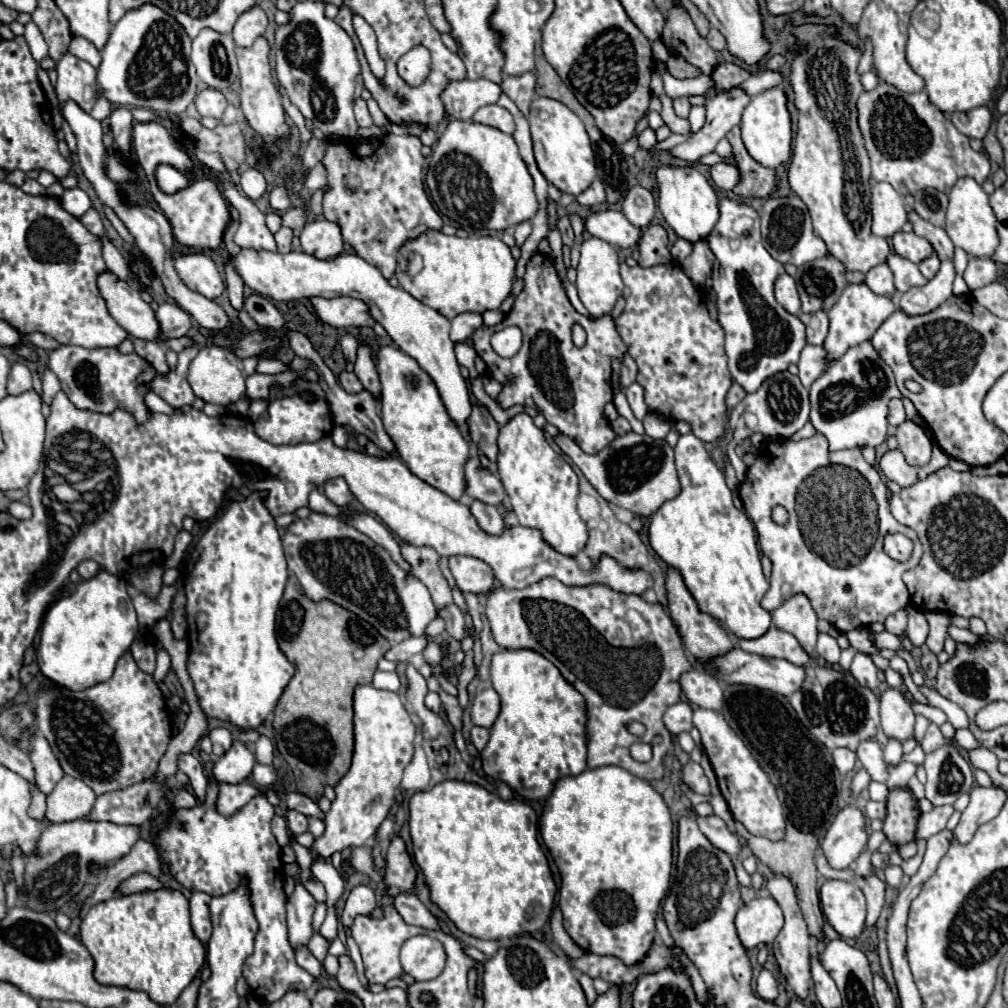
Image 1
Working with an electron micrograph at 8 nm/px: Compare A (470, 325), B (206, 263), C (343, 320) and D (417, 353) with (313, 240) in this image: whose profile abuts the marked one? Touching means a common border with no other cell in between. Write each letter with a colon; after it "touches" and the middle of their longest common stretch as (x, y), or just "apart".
A: apart
B: apart
C: apart
D: touches (318, 257)

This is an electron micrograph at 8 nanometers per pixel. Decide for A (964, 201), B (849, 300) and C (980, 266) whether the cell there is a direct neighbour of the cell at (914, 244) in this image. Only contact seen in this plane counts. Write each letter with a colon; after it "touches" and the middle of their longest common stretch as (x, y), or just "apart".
A: apart
B: apart
C: apart

